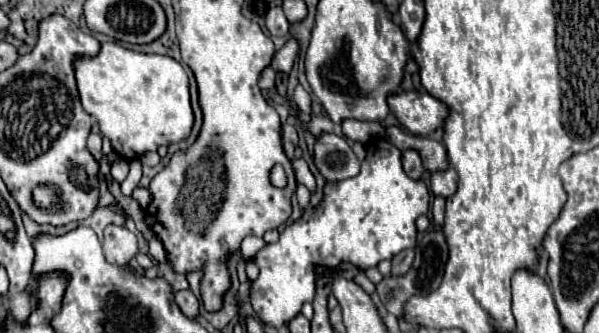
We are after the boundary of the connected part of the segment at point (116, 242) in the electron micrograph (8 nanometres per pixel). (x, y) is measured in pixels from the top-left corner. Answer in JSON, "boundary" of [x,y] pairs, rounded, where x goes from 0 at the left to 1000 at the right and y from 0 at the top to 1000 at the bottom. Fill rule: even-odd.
{"boundary":[[[180,676],[174,694],[174,766],[190,796],[210,796],[230,760],[227,706],[210,682]]]}

